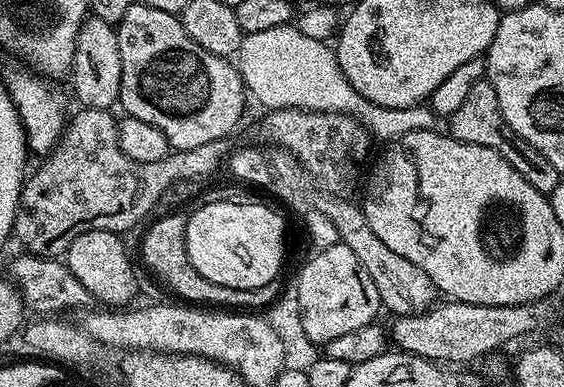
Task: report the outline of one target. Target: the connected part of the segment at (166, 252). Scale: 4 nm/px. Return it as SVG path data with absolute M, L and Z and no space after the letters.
M181 211L171 216L160 216L149 221L150 229L142 236L142 260L146 268L167 288L175 292L177 299L189 302L194 306L221 306L226 310L262 310L278 296L278 280L268 282L268 286L260 286L256 290L236 290L228 286L216 286L216 282L208 282L204 274L196 274L196 266L188 258L186 249L186 216Z

